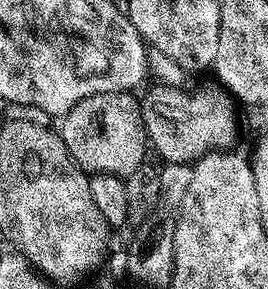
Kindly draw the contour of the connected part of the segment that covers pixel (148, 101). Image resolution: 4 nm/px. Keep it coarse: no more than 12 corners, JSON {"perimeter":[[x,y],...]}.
{"perimeter":[[172,86],[142,98],[165,163],[233,149],[237,103]]}

